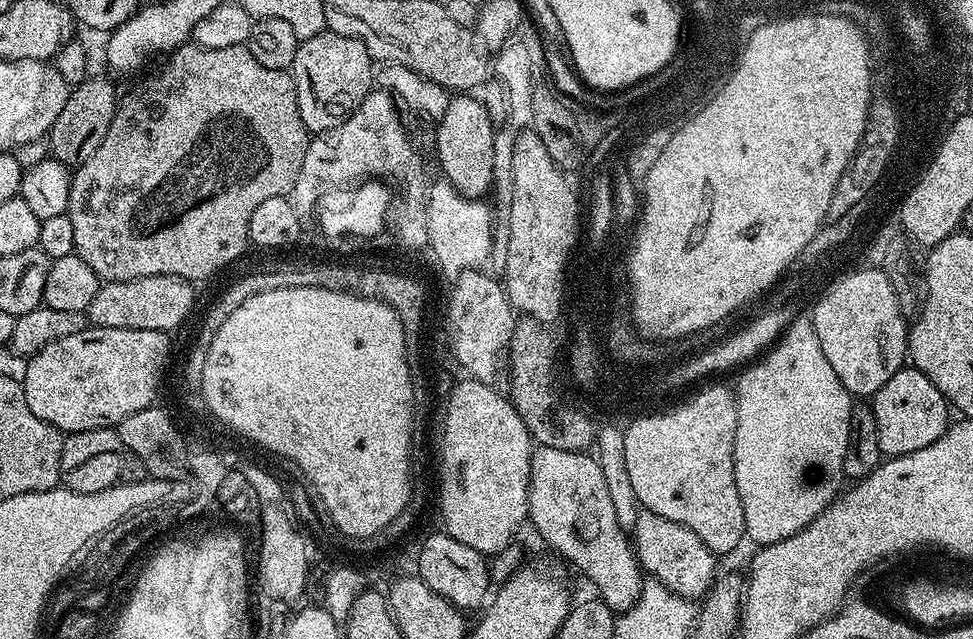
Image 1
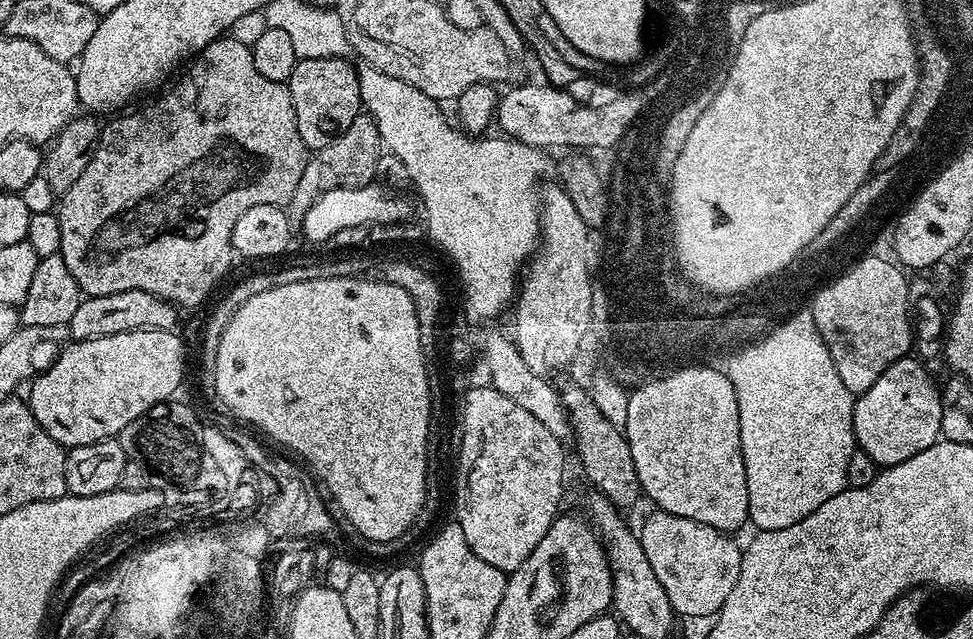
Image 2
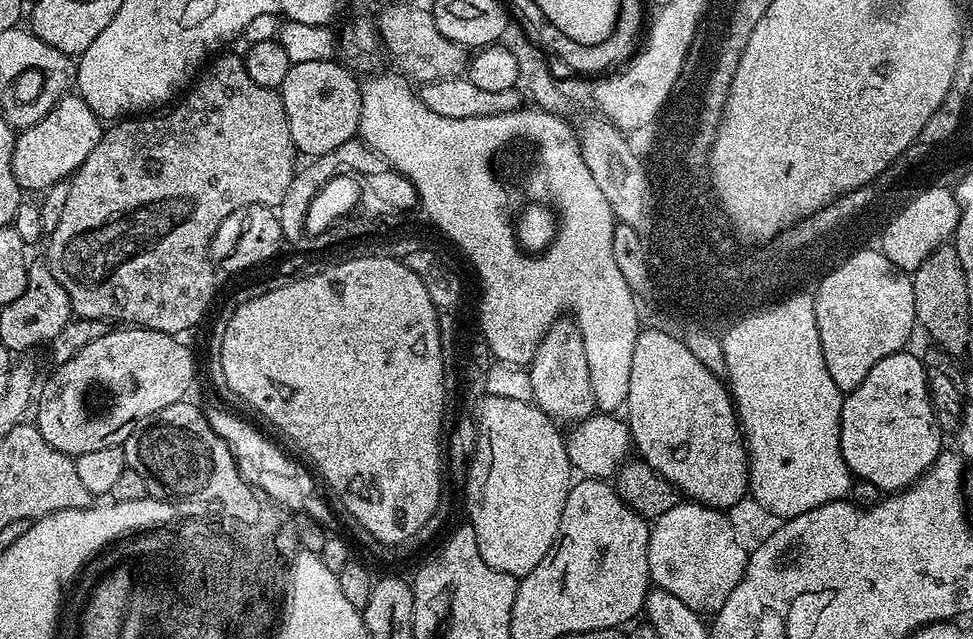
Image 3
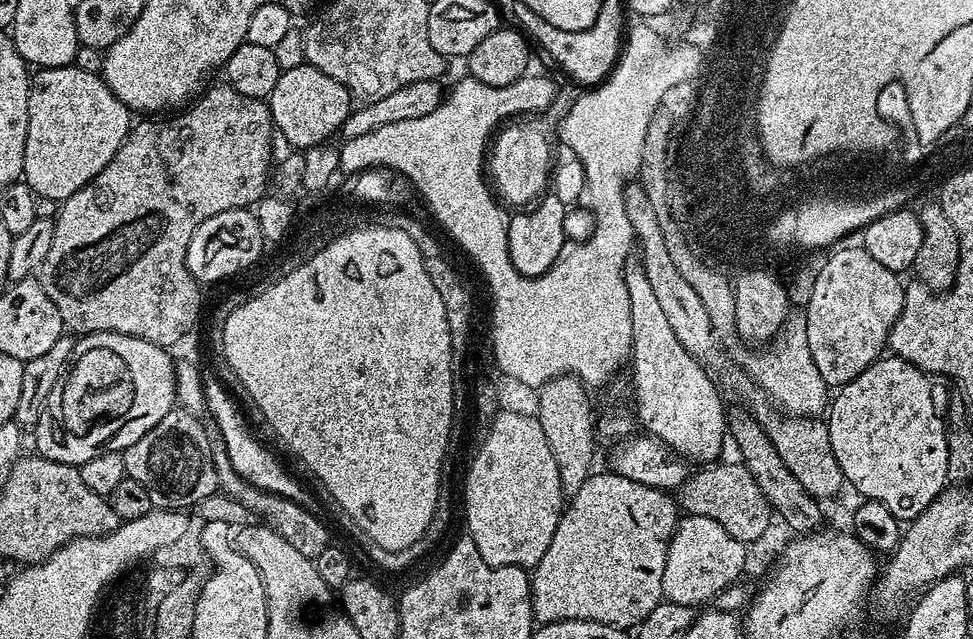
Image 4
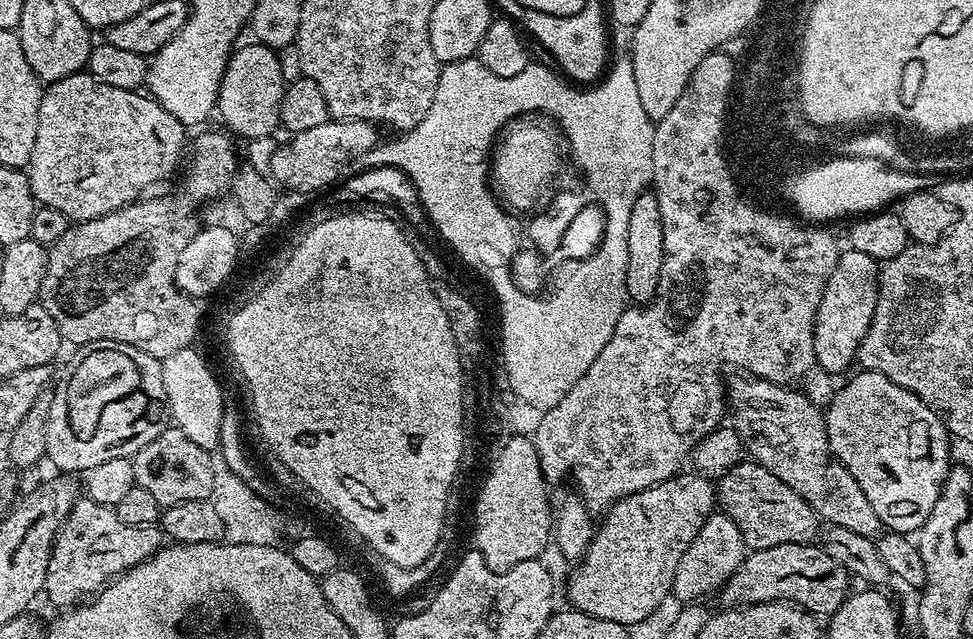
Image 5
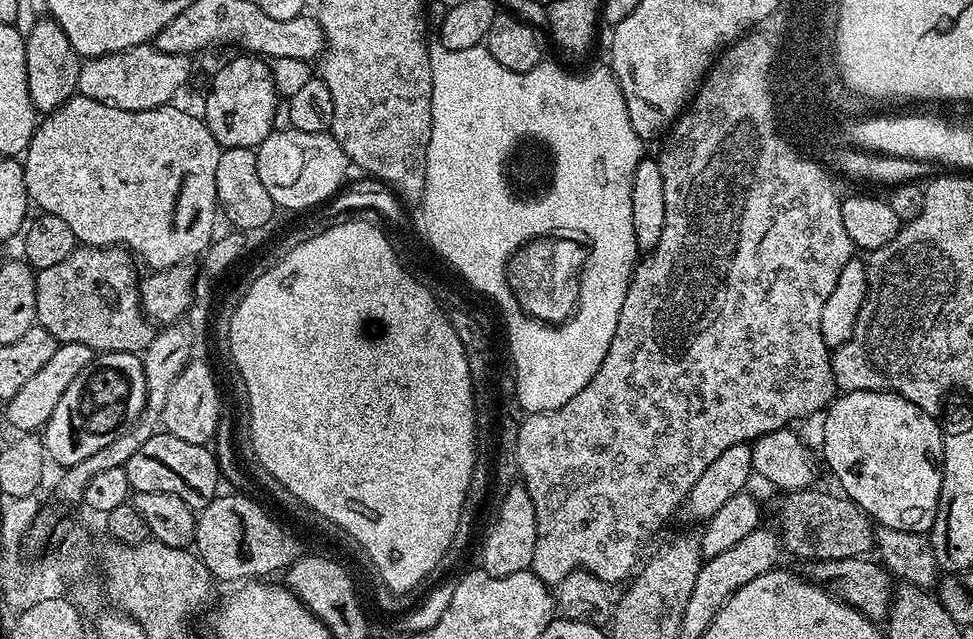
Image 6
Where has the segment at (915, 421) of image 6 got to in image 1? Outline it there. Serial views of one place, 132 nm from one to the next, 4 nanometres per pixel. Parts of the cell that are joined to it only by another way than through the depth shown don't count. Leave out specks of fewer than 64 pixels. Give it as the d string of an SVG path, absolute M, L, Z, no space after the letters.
M905 366L871 397L870 407L878 426L878 446L885 457L905 456L922 446L930 446L950 423L950 405L944 395L917 368Z

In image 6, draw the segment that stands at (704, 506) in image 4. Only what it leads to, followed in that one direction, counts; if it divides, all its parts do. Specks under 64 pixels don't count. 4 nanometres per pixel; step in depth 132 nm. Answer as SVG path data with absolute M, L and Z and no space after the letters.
M811 487L800 491L785 491L776 508L776 516L780 519L778 535L781 545L788 548L796 556L801 556L801 561L837 560L838 558L854 558L855 556L868 556L874 548L874 521L867 516L853 500L843 494L831 496L828 492L816 492Z

